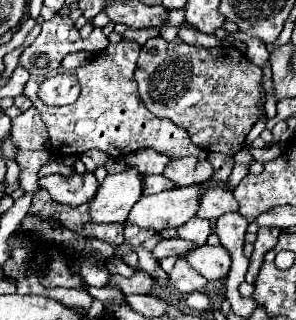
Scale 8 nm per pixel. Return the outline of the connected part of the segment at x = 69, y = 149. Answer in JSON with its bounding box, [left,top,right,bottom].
[23,39,207,159]

